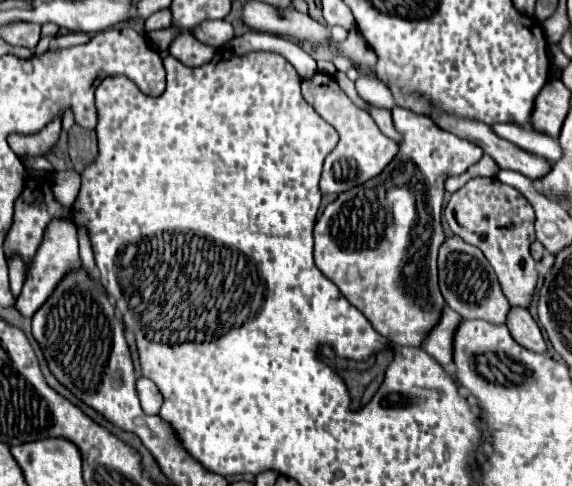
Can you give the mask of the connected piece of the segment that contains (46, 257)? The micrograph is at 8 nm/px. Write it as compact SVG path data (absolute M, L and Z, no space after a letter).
M52 221L46 229L44 241L38 247L36 259L30 265L30 275L24 281L22 293L16 299L16 311L22 317L32 319L36 309L40 309L40 305L44 305L44 301L52 295L52 289L56 289L56 285L72 271L80 269L80 257L78 257L78 237L76 237L76 227L70 225L68 221Z

